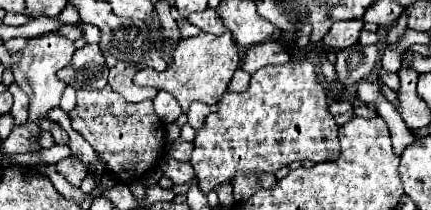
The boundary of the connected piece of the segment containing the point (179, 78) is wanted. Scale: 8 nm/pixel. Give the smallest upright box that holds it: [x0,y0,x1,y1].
[133,31,241,113]

